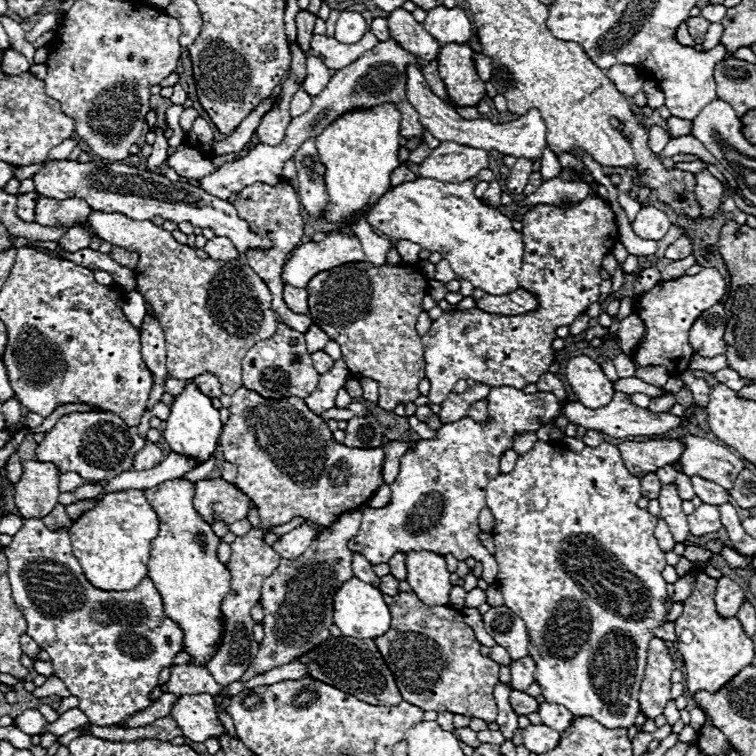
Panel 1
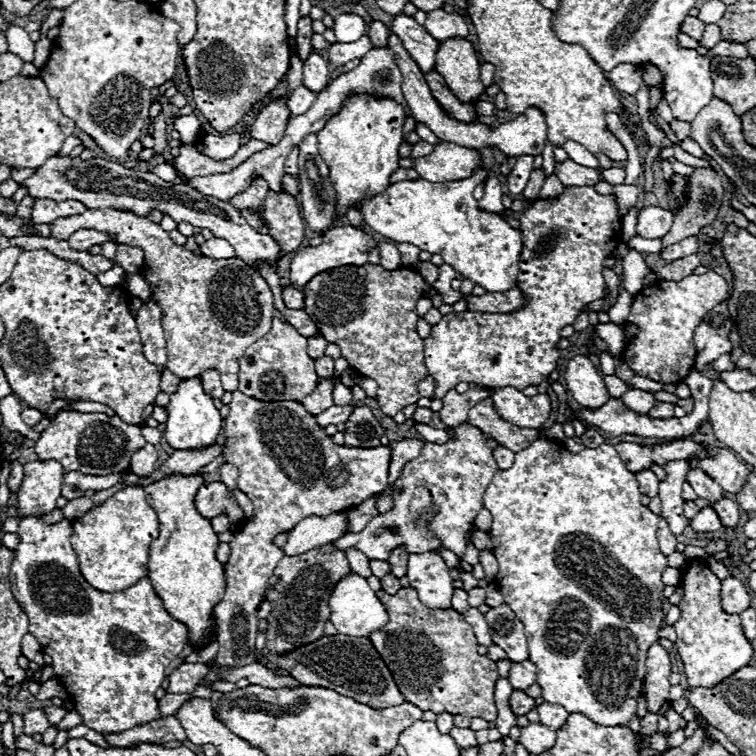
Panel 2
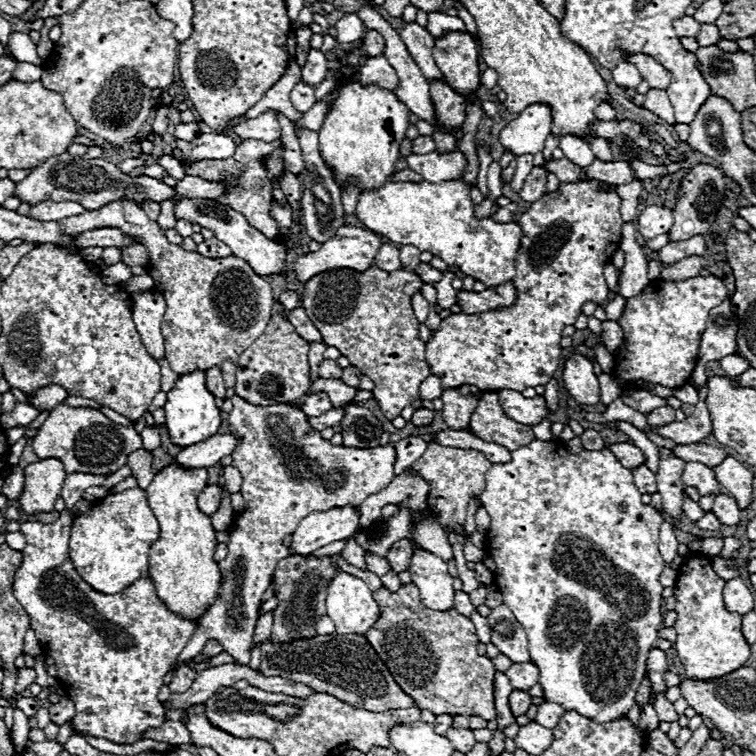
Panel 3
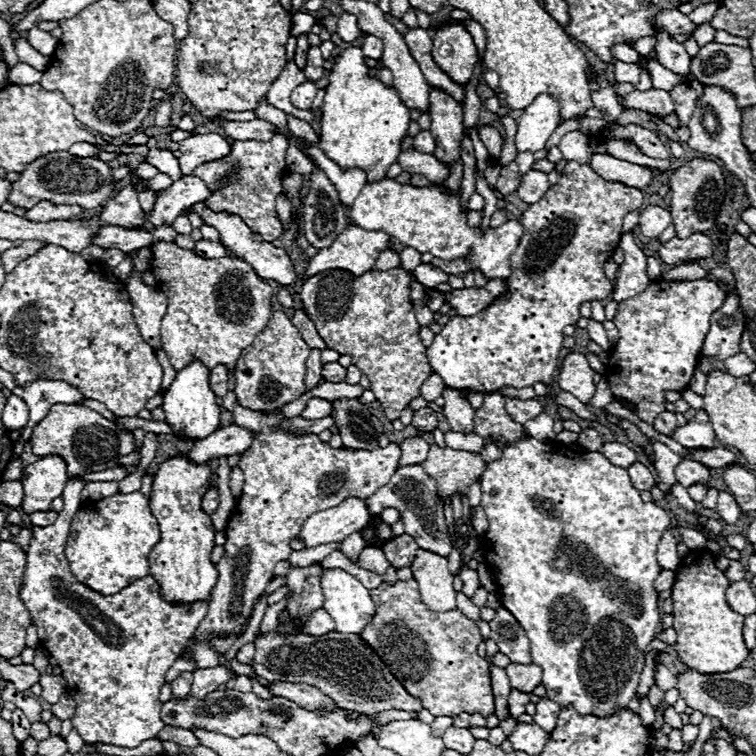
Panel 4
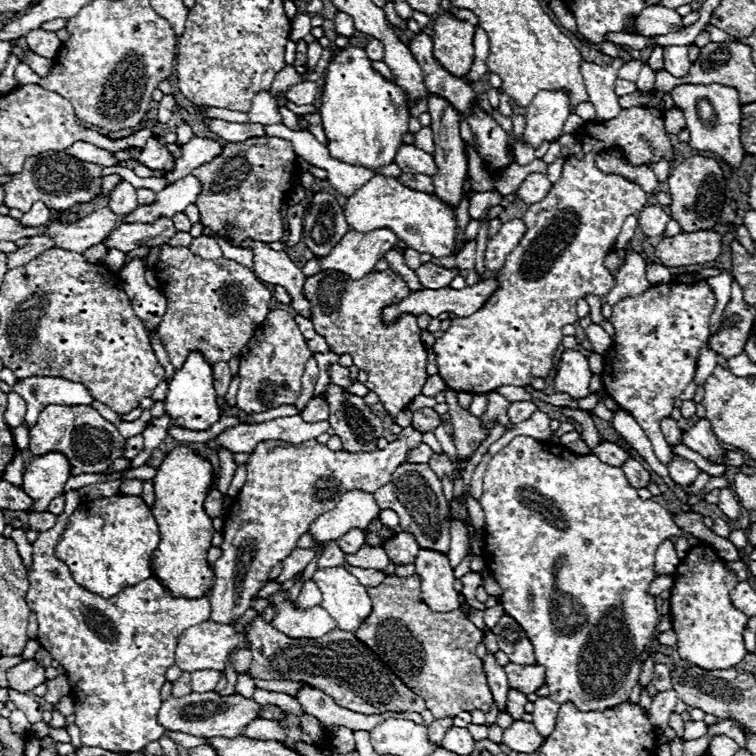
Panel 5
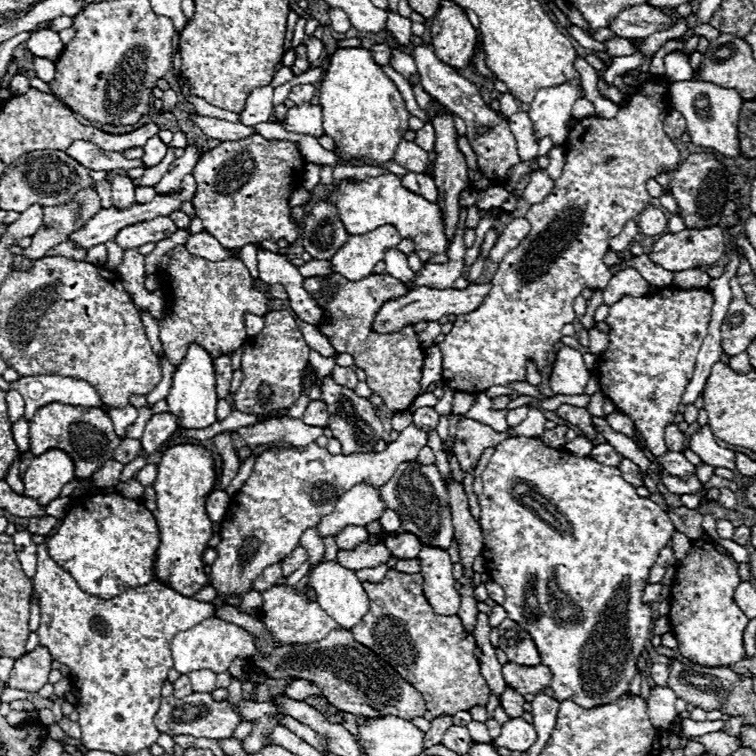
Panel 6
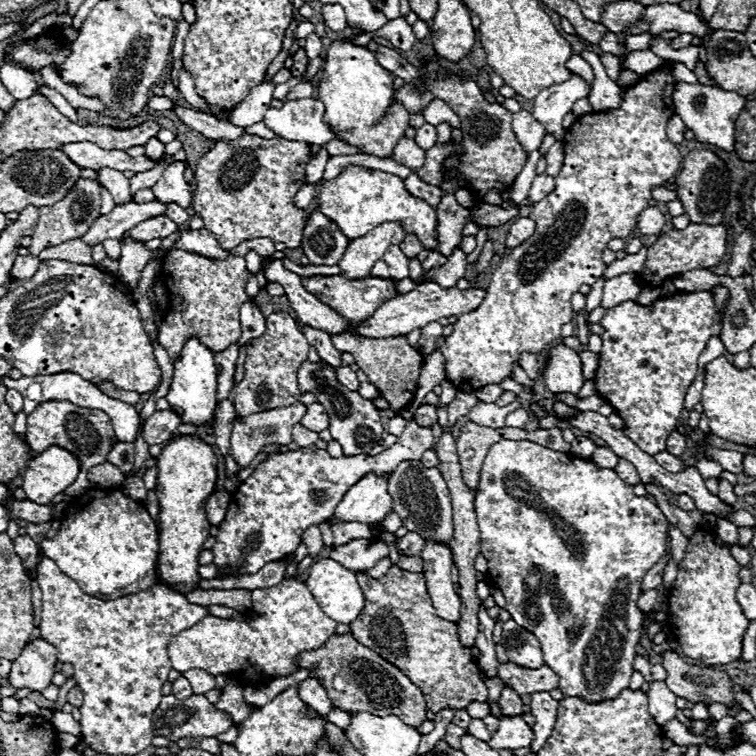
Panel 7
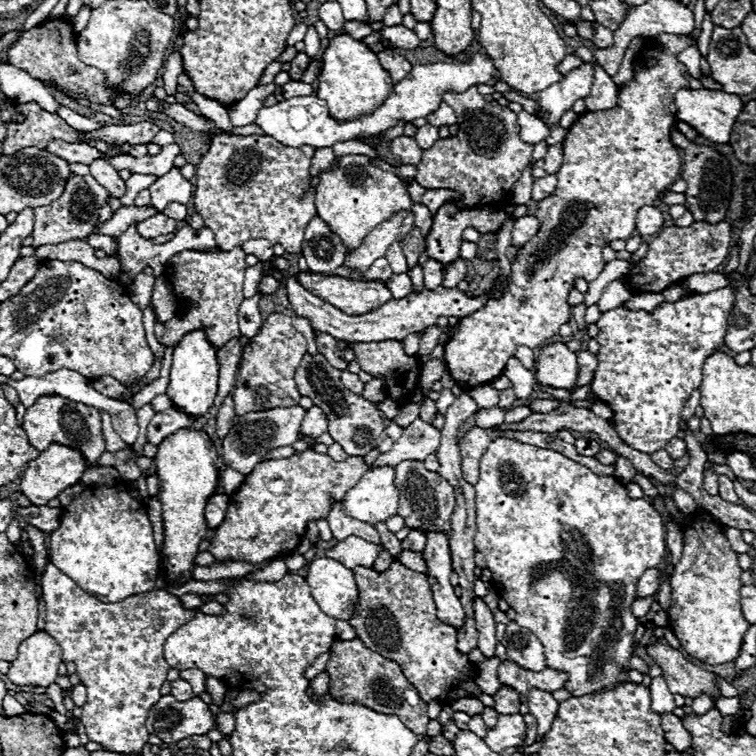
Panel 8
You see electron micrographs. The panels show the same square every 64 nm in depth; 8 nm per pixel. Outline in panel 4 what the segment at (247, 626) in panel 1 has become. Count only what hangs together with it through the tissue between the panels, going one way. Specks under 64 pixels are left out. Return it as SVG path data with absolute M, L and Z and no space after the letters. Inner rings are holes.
M236 404L232 418L236 426L252 430L256 436L252 446L240 454L238 468L244 472L244 486L226 526L226 554L216 564L218 582L208 602L208 614L198 624L186 648L190 648L196 640L210 640L218 634L238 636L244 622L250 618L256 600L272 582L274 566L280 560L290 558L290 540L298 536L302 522L314 512L342 504L344 498L372 496L388 484L400 460L398 444L374 450L350 450L332 448L316 434L288 434L278 428L280 420L286 418L280 410L272 410L266 416L266 412L248 410Z

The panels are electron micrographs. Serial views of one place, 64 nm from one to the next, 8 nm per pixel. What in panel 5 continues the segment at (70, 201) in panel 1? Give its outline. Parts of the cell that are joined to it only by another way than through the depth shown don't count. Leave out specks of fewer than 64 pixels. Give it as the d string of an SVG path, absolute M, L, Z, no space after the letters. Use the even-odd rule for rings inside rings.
M36 202L28 212L24 212L20 222L24 222L24 226L42 226L50 220L50 216L52 216L52 210L44 202Z

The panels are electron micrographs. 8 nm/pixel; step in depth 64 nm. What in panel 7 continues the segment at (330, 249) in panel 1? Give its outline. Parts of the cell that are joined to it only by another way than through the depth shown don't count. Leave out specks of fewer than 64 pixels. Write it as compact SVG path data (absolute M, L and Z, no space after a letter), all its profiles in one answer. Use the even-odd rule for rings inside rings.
M384 222L374 230L370 230L366 236L350 240L346 252L338 262L342 274L350 280L366 278L372 266L384 256L388 246L400 244L404 236L406 232L398 222Z

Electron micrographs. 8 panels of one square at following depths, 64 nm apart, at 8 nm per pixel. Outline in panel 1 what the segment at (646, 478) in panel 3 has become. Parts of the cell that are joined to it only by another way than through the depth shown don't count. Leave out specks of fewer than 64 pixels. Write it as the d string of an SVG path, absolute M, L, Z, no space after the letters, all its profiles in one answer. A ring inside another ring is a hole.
M646 474L644 478L640 478L640 486L642 486L642 496L648 498L648 500L654 500L658 498L658 492L660 492L660 480L656 478L656 474Z

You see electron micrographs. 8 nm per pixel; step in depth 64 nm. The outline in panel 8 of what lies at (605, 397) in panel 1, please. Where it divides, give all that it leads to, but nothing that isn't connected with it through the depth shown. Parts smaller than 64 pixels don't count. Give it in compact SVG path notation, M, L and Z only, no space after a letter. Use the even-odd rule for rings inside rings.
M556 342L538 352L536 358L536 380L544 386L574 390L578 378L576 352L568 350L566 344Z

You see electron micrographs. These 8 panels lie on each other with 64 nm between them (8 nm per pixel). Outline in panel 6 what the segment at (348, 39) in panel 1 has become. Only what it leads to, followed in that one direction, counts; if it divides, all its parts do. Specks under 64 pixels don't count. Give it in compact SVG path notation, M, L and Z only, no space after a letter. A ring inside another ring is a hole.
M332 8L332 10L330 10L330 26L332 26L336 32L340 32L340 34L344 34L344 32L348 32L348 30L352 28L348 16L346 16L340 8Z

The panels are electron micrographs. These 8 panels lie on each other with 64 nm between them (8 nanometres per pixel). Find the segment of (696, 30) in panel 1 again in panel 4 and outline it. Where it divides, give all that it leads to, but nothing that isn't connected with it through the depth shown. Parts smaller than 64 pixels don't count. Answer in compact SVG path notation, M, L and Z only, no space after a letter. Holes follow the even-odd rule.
M662 10L660 26L664 26L664 30L670 30L670 34L690 34L696 30L696 24L678 10Z

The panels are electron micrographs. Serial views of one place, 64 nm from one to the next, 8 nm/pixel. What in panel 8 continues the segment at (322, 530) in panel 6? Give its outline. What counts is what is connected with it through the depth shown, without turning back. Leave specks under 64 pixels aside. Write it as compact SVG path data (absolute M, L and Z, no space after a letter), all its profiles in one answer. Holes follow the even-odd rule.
M384 466L366 472L360 482L346 492L342 510L346 516L366 524L386 522L398 512L398 490L394 486L394 468Z

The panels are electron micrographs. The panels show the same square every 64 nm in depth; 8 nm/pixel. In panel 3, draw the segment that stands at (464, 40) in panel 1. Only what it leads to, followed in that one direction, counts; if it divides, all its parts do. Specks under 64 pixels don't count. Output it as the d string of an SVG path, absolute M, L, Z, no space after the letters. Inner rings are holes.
M430 12L426 28L430 30L430 34L434 38L440 38L440 36L444 36L448 32L466 32L466 26L464 26L462 18L458 18L458 16L446 16L442 12Z

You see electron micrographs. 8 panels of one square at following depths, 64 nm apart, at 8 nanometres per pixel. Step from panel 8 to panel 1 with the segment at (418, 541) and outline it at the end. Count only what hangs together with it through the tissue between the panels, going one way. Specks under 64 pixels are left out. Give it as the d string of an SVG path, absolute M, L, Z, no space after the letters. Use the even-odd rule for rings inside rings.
M404 552L400 554L394 554L388 562L390 570L392 570L392 576L398 578L398 580L406 580L406 564L404 564Z

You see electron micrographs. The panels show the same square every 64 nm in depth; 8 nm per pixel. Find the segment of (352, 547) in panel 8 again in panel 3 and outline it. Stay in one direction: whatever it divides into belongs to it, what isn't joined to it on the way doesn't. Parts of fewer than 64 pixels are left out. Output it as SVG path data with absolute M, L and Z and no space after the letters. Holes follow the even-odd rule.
M366 554L366 566L370 572L374 572L376 576L384 576L390 570L390 564L386 558L376 558L374 554Z

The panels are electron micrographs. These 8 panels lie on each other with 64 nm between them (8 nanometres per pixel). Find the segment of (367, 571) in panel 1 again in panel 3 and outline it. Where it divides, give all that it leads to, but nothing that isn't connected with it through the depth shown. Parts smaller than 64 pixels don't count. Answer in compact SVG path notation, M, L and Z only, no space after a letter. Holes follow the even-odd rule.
M348 542L348 546L342 550L342 558L360 570L368 570L366 560L364 560L364 550L356 546L356 542Z

